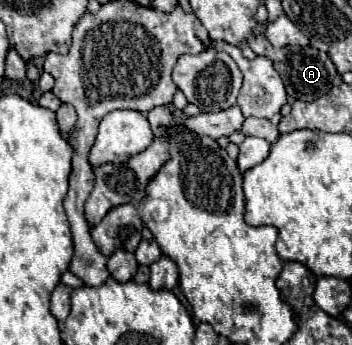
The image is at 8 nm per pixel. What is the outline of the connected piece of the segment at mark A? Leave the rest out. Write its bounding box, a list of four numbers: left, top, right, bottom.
[248,34,336,102]

